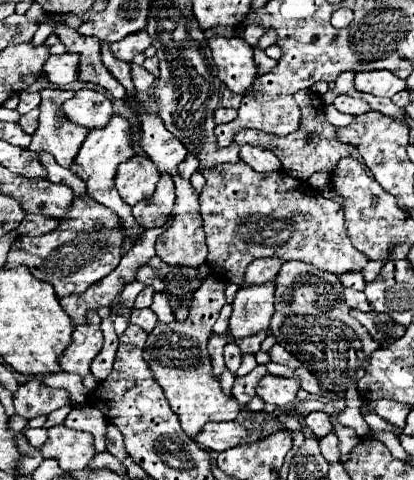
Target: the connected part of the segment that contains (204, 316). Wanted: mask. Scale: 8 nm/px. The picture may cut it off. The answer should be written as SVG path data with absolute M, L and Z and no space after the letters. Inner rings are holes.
M207 277L195 291L195 301L189 307L189 317L185 321L175 319L171 323L157 323L145 343L145 361L151 367L155 381L163 387L171 409L179 415L181 427L189 437L199 435L203 425L209 421L237 419L243 409L233 395L223 393L221 381L215 375L209 375L211 359L207 351L207 339L211 335L213 323L217 321L219 309L226 303L223 289L225 283L221 279Z

